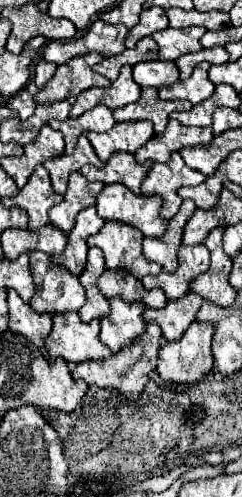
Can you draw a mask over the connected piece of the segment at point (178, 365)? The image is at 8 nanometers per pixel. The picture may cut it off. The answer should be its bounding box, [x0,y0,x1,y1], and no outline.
[158,323,214,383]

